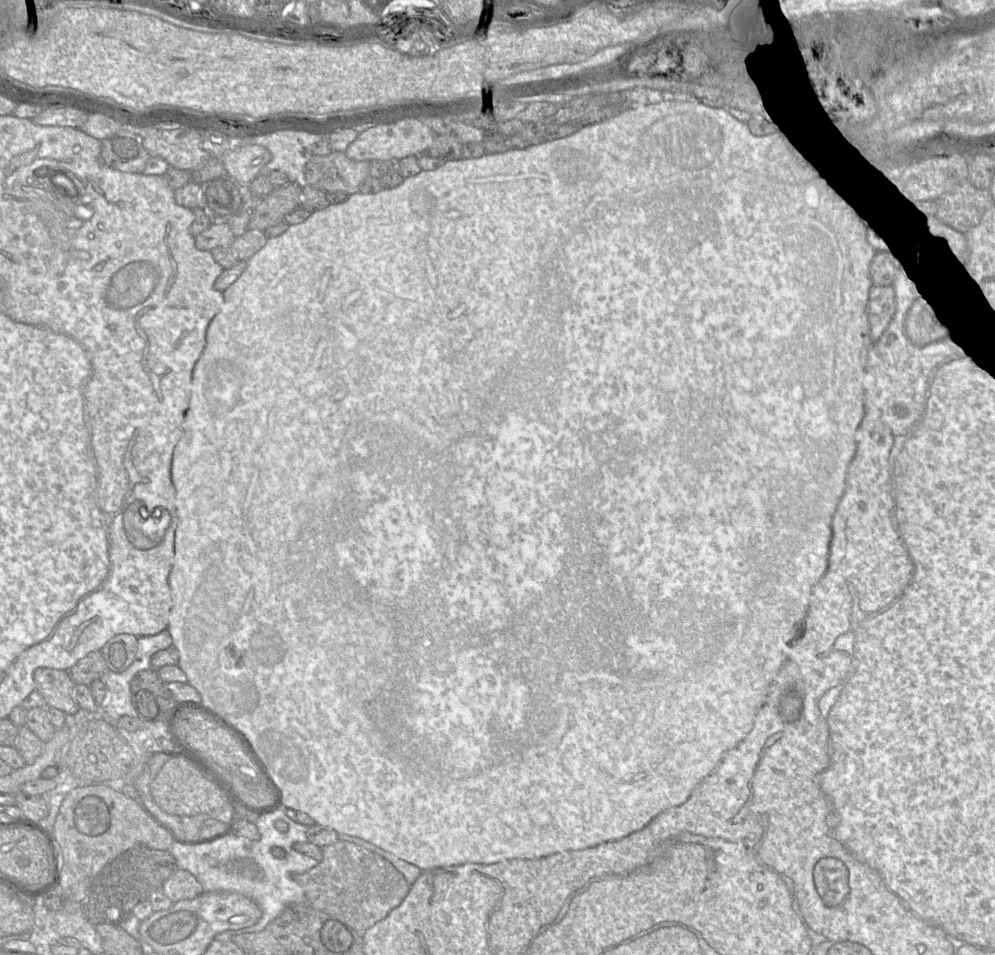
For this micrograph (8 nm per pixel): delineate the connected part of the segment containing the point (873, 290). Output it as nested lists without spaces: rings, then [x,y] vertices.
[[[892,285],[871,286],[867,302],[867,318],[872,344],[879,339],[895,311]]]

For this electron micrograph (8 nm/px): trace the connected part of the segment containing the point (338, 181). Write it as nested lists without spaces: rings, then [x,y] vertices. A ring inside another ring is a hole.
[[[331,151],[327,155],[313,155],[305,166],[307,184],[324,192],[357,193],[358,187],[368,176],[369,161],[352,160],[341,151]]]

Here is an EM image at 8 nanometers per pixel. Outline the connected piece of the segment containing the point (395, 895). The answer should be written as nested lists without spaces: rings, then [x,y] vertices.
[[[337,840],[322,848],[323,859],[310,870],[293,875],[305,892],[307,903],[364,933],[399,906],[411,886],[386,859],[352,842]]]

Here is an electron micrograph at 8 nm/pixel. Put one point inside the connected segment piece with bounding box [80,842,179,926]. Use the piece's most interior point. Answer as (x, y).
(131, 877)

